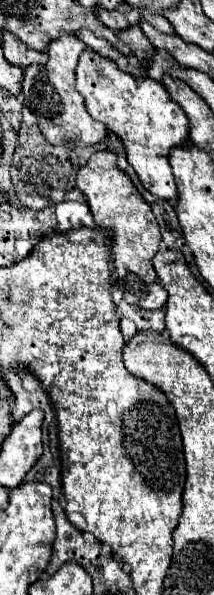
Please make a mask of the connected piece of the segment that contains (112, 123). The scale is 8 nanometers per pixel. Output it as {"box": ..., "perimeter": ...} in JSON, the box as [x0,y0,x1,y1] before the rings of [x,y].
{"box":[76,47,188,199],"perimeter":[[[86,47],[76,67],[76,89],[82,93],[92,119],[104,123],[122,139],[128,163],[140,177],[142,185],[160,199],[176,199],[168,153],[174,145],[186,143],[188,119],[184,117],[180,105],[170,99],[166,87],[150,77],[134,77],[124,73],[110,63],[108,57],[100,57],[94,49]]]}

